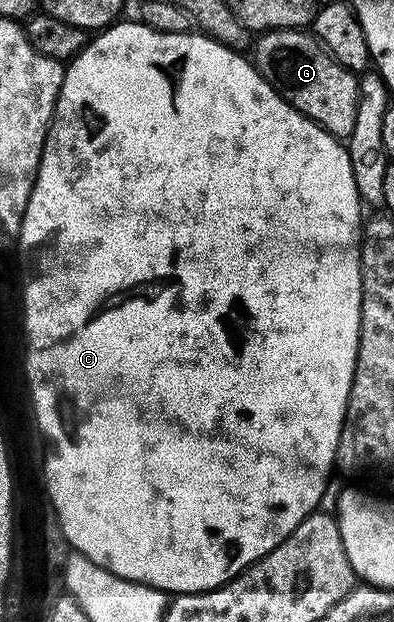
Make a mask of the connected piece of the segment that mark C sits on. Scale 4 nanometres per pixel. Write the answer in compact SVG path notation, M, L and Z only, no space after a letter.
M115 22L115 23L113 23L113 24L111 24L111 25L110 25L110 27L109 27L109 28L107 28L107 29L105 29L105 30L102 30L102 31L99 31L99 32L98 32L98 33L97 33L97 35L95 35L95 36L98 36L98 37L96 37L96 38L95 38L95 40L94 40L94 37L93 37L93 39L91 39L91 40L90 40L90 41L89 41L89 43L87 43L87 45L86 45L86 47L85 47L85 48L83 48L83 49L82 49L82 51L81 51L81 52L79 52L79 53L78 53L78 55L77 55L77 56L75 56L75 57L74 57L74 59L73 59L73 60L71 60L71 61L69 61L69 63L67 63L67 64L66 64L66 65L65 65L65 68L64 68L64 71L63 71L63 73L62 73L62 89L61 89L61 90L60 90L60 94L59 94L59 95L58 95L58 101L57 101L57 102L56 102L56 106L55 106L55 107L54 107L54 117L53 117L53 118L52 118L52 122L51 122L51 123L50 123L50 129L49 129L49 130L48 130L48 134L47 134L47 135L46 135L46 141L45 141L45 142L44 142L44 150L43 150L43 151L42 151L42 157L41 157L41 158L40 158L40 166L39 166L39 167L38 167L38 177L36 177L36 179L34 179L34 185L33 185L33 186L32 186L32 194L31 194L31 195L30 195L30 197L29 197L29 198L28 198L28 206L27 206L27 207L26 207L26 209L25 209L25 210L24 210L24 214L23 214L23 215L22 215L22 227L21 227L21 228L20 228L20 230L19 230L19 234L18 234L18 236L17 236L17 241L16 241L16 246L17 246L17 247L19 247L19 248L21 248L21 249L25 249L25 250L26 250L26 256L27 256L27 257L28 257L28 263L29 263L29 264L30 264L30 268L34 268L34 280L30 280L30 289L28 289L28 291L26 291L26 316L27 316L27 317L28 317L28 375L30 375L30 380L34 380L34 401L36 401L36 414L37 414L37 415L38 415L38 420L42 420L42 429L43 429L43 430L44 430L44 431L46 431L46 432L50 432L50 437L52 437L52 442L53 442L53 443L54 443L54 445L53 445L53 446L52 446L52 454L51 454L51 456L50 456L50 468L46 468L46 472L50 472L50 493L52 493L52 502L53 502L53 504L58 504L58 513L60 513L60 526L64 526L64 527L65 527L65 528L66 528L66 531L67 531L67 533L68 533L68 538L69 538L69 539L70 539L70 547L71 547L71 549L76 549L76 548L79 548L79 549L80 549L80 550L84 550L84 551L85 551L85 552L90 552L90 555L89 555L89 556L90 556L90 557L91 557L91 558L92 558L92 562L93 562L93 564L99 564L99 565L100 565L100 567L101 567L101 568L107 568L107 570L109 570L109 571L110 571L110 572L111 572L111 574L112 574L112 575L113 575L113 576L119 576L119 577L120 577L120 578L124 578L124 579L125 579L125 580L132 580L132 581L134 581L134 583L136 583L136 584L148 584L148 585L150 585L150 587L151 587L151 588L157 588L157 589L159 589L159 590L161 590L161 591L163 591L163 592L165 592L165 593L167 593L167 594L181 594L181 593L184 593L184 592L210 592L210 591L212 591L212 590L213 590L213 588L219 588L219 586L220 586L220 585L222 585L222 584L227 584L227 583L228 583L228 582L229 582L229 580L231 580L231 579L232 579L232 577L233 577L233 576L238 576L238 575L240 575L240 573L241 573L241 572L243 572L243 571L244 571L244 570L245 570L245 569L246 569L246 568L248 568L248 567L250 567L250 565L251 565L251 564L254 564L254 563L256 563L256 562L257 562L257 560L258 560L258 559L259 559L259 558L260 558L260 557L262 557L262 556L266 556L266 555L267 555L267 554L268 554L268 553L269 553L269 552L270 552L270 551L271 551L271 550L272 550L272 549L273 549L273 548L275 548L275 547L276 547L276 546L280 546L280 542L284 542L284 541L285 541L285 540L286 540L286 539L287 539L287 538L288 538L288 534L292 534L292 530L296 530L296 526L300 526L300 522L304 522L304 518L305 518L305 517L306 517L306 516L309 516L309 515L310 515L310 513L311 513L311 512L313 512L313 511L315 511L315 509L317 509L317 508L318 508L318 503L319 503L319 502L320 502L320 498L321 498L321 497L322 497L322 495L323 495L323 494L324 494L324 490L325 490L325 489L326 489L326 481L327 481L327 480L329 480L329 479L331 479L331 476L332 476L332 472L330 472L330 467L331 467L331 468L332 468L332 469L333 469L333 468L334 468L334 467L335 467L335 464L336 464L336 461L335 461L335 458L334 458L334 455L335 455L335 454L336 454L336 450L337 450L337 449L338 449L338 439L339 439L339 438L340 438L340 430L341 430L341 429L342 429L342 423L343 423L343 422L344 422L344 418L345 418L345 417L346 417L346 407L347 407L347 406L348 406L348 398L349 398L349 397L350 397L350 391L351 391L351 390L352 390L352 378L353 378L353 377L354 377L354 367L355 367L355 366L356 366L356 362L357 362L357 361L358 361L358 335L360 335L360 334L361 334L361 332L362 332L362 263L361 263L361 262L360 262L360 254L361 254L361 253L362 253L362 250L361 250L361 247L360 247L360 233L361 233L361 232L362 232L362 231L363 231L363 228L364 228L364 215L363 215L363 216L362 216L362 208L363 208L363 209L364 209L364 204L363 204L363 201L362 201L362 200L361 200L361 199L360 199L360 197L359 197L359 195L358 195L358 191L357 191L357 190L356 190L356 178L352 178L352 162L351 162L351 161L350 161L350 154L349 154L349 151L348 151L348 148L347 148L347 145L346 145L346 144L345 144L345 143L343 143L343 141L342 141L342 140L341 140L341 139L339 139L339 137L337 137L337 136L329 136L329 134L328 134L328 133L327 133L327 132L325 132L325 131L324 131L324 129L322 129L322 128L321 128L321 127L320 127L320 126L319 126L319 125L318 125L318 124L314 124L314 123L313 123L313 122L312 122L312 121L311 121L311 120L309 120L309 119L308 119L308 117L307 117L307 116L301 116L301 115L300 115L300 114L299 114L299 112L298 112L298 111L296 111L296 109L294 109L294 107L293 107L293 106L292 106L292 105L291 105L291 104L290 104L290 103L288 103L288 101L287 101L287 100L286 100L286 99L284 99L284 98L283 98L283 97L282 97L282 96L281 96L281 95L280 95L280 94L279 94L279 93L278 93L278 91L276 91L276 89L275 89L275 88L274 88L274 87L273 87L273 86L271 86L271 85L270 85L270 83L269 83L269 82L267 82L267 80L266 80L266 79L265 79L265 78L264 78L264 77L263 77L263 76L261 76L261 74L259 74L259 72L258 72L258 69L257 69L257 68L255 68L255 67L254 67L254 65L253 65L253 63L251 63L251 61L250 61L250 60L249 60L249 59L247 59L247 57L246 57L246 56L245 56L245 55L242 55L242 54L239 54L239 53L237 53L237 52L235 52L235 51L234 51L234 49L232 49L232 48L226 48L226 47L224 47L224 45L223 45L223 44L219 44L219 43L218 43L218 41L217 41L217 40L212 40L212 39L210 39L210 37L209 37L209 36L207 36L207 35L205 35L205 34L197 34L197 35L198 35L198 36L194 36L194 35L195 35L195 33L194 33L194 32L193 32L193 31L188 31L188 32L185 32L185 33L184 33L184 34L160 34L160 33L159 33L159 32L157 32L157 31L156 31L156 30L152 30L152 29L151 29L151 28L150 28L150 27L148 27L148 25L146 25L146 24L143 24L143 23L141 23L141 22L135 22L135 24L122 24L122 23L123 23L123 22Z

